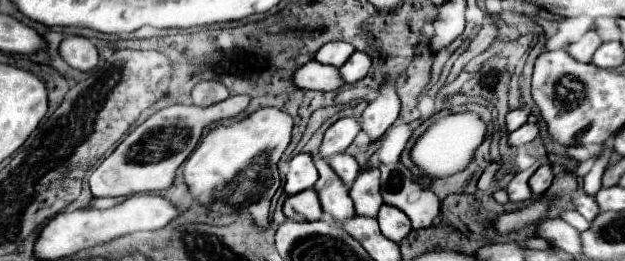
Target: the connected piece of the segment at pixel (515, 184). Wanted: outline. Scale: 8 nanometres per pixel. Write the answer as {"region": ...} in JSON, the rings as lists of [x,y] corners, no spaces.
{"region":[[[536,162],[536,164],[532,164],[528,170],[518,172],[518,174],[510,180],[510,184],[506,186],[506,192],[508,192],[510,202],[524,202],[524,200],[532,198],[532,192],[530,192],[530,188],[528,188],[528,178],[532,176],[532,172],[534,172],[538,166],[540,166],[540,164]]]}

